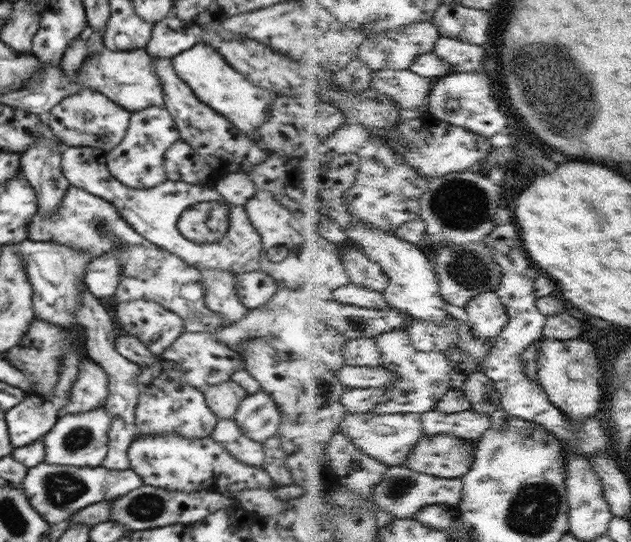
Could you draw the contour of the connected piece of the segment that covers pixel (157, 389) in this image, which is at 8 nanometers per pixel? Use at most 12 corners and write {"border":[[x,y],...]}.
{"border":[[137,365],[139,434],[210,436],[219,418],[202,390]]}

